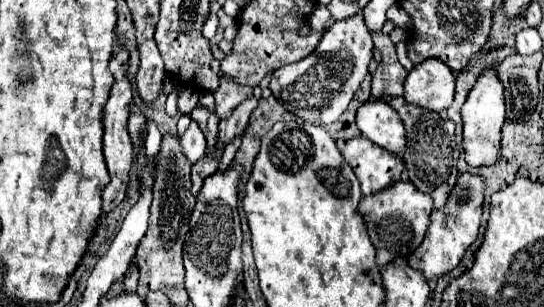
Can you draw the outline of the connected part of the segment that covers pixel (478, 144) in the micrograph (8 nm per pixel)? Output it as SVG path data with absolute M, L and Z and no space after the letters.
M488 69L476 81L466 103L462 105L462 121L464 121L462 149L464 149L464 155L466 155L466 163L470 167L494 165L500 159L500 139L502 139L504 119L506 119L504 87L500 85L500 81L496 77L496 69Z

